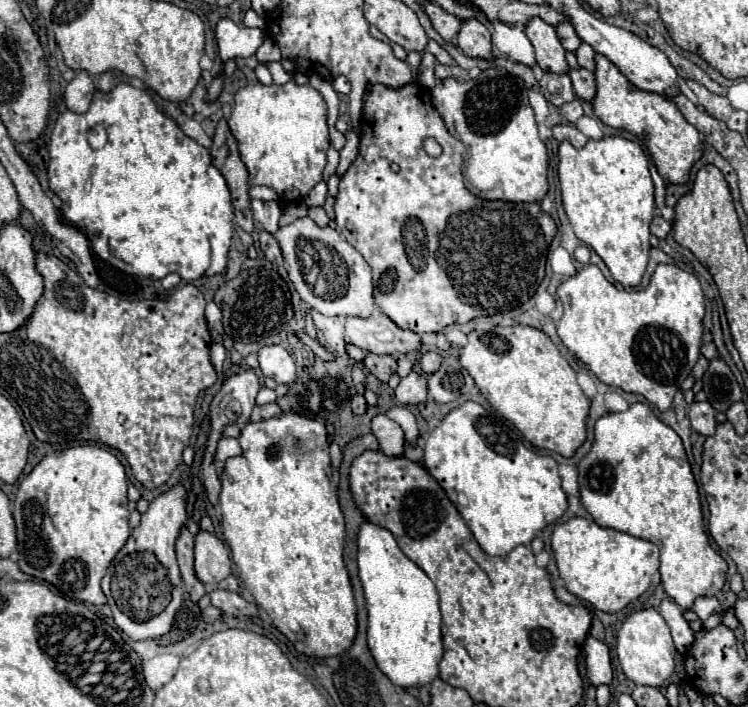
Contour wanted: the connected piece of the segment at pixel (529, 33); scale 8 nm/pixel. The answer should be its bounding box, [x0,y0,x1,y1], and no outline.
[524,17,568,73]

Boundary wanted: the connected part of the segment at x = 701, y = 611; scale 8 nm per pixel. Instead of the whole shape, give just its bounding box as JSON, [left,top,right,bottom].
[694,597,722,621]

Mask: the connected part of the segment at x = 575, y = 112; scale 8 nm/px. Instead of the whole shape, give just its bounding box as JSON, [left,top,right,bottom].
[560,99,582,123]

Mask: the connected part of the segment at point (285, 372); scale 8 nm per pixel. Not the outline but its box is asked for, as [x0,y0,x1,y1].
[258,345,296,385]

